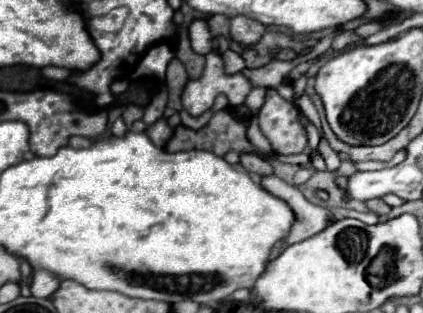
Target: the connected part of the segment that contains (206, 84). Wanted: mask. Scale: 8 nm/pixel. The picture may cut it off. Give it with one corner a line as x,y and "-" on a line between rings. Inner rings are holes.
208,53
202,77
196,81
188,81
182,93
182,105
192,117
200,117
212,107
216,95
224,93
224,89
238,89
238,105
242,105
252,85
244,73
226,75
220,55

